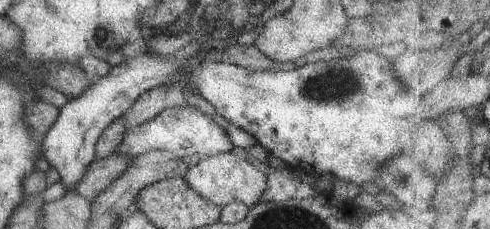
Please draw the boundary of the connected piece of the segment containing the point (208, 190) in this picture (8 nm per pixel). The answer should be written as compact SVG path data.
M230 152L212 154L202 158L197 165L187 169L184 179L195 192L221 208L236 200L242 201L249 208L256 205L267 184L266 174L245 159L238 158Z

